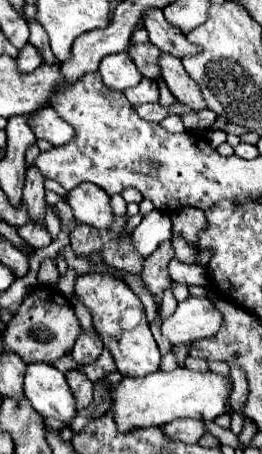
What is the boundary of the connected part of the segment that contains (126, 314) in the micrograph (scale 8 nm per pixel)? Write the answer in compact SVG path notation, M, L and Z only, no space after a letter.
M94 272L86 276L78 276L74 292L76 296L82 298L82 302L90 310L92 324L98 330L104 346L112 352L116 370L122 376L146 376L160 368L162 354L158 350L156 340L152 338L144 306L138 300L138 296L122 280L110 274Z

